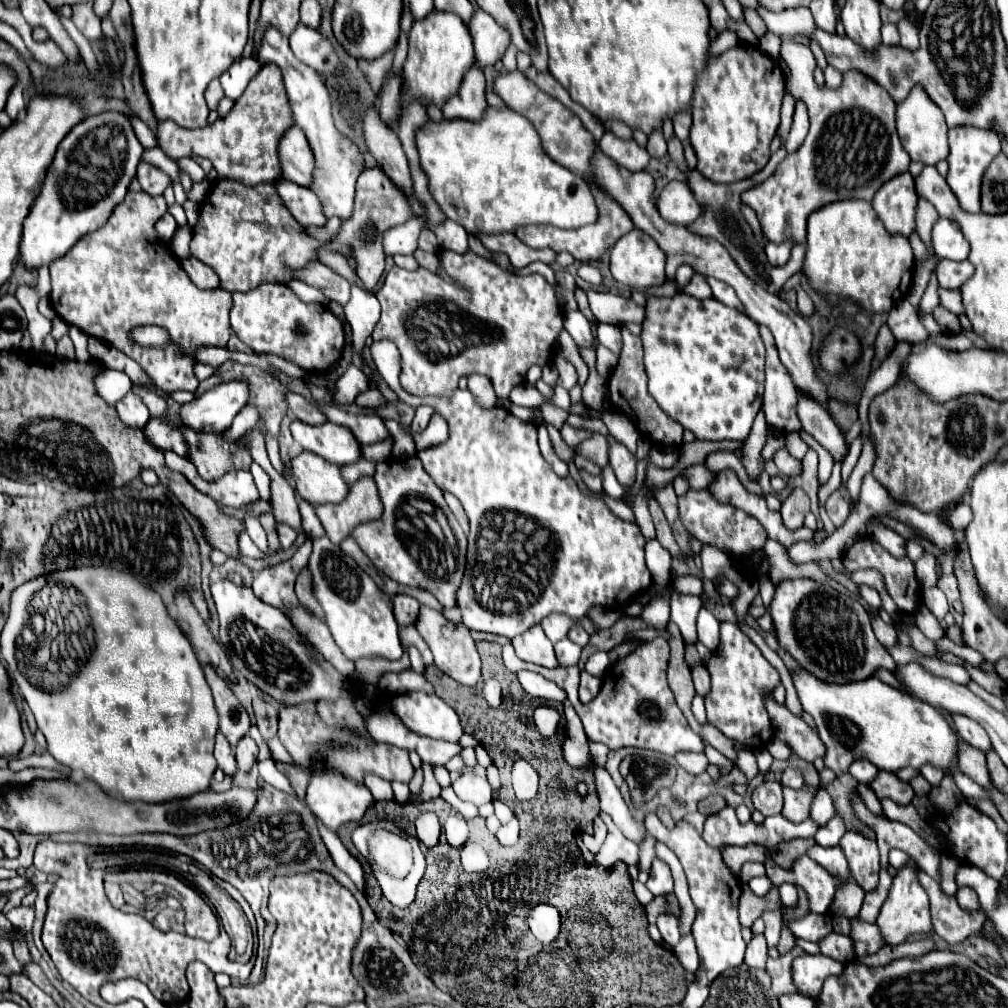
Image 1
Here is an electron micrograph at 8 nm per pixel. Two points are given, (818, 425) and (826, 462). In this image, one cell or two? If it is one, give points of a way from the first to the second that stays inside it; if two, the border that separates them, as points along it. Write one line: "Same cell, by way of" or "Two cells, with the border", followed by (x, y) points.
Two cells, with the border (801, 428), (816, 439), (822, 447), (825, 447), (835, 460)

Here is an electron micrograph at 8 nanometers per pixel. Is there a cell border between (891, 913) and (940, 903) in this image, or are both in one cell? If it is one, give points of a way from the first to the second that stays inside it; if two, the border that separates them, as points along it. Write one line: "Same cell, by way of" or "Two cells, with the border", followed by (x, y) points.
Two cells, with the border (921, 871), (918, 873), (918, 879), (929, 897), (931, 922), (934, 926), (934, 932)

